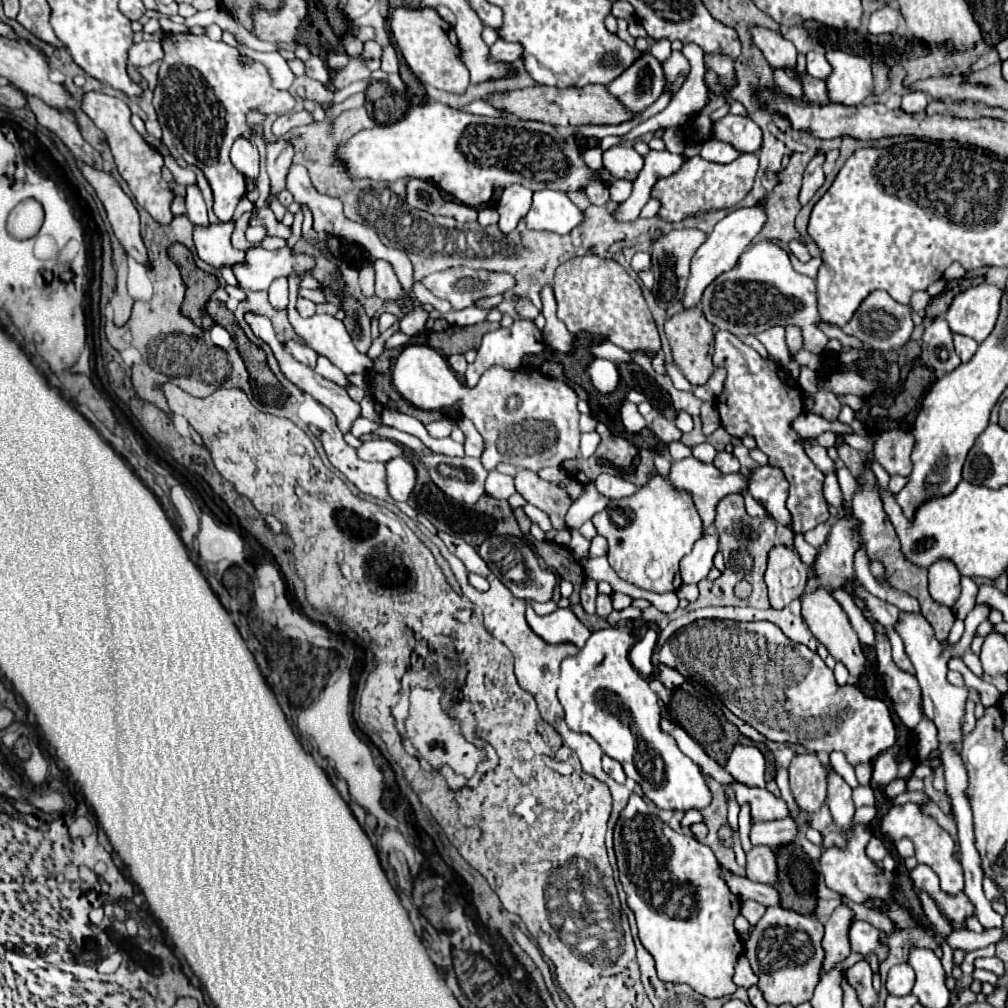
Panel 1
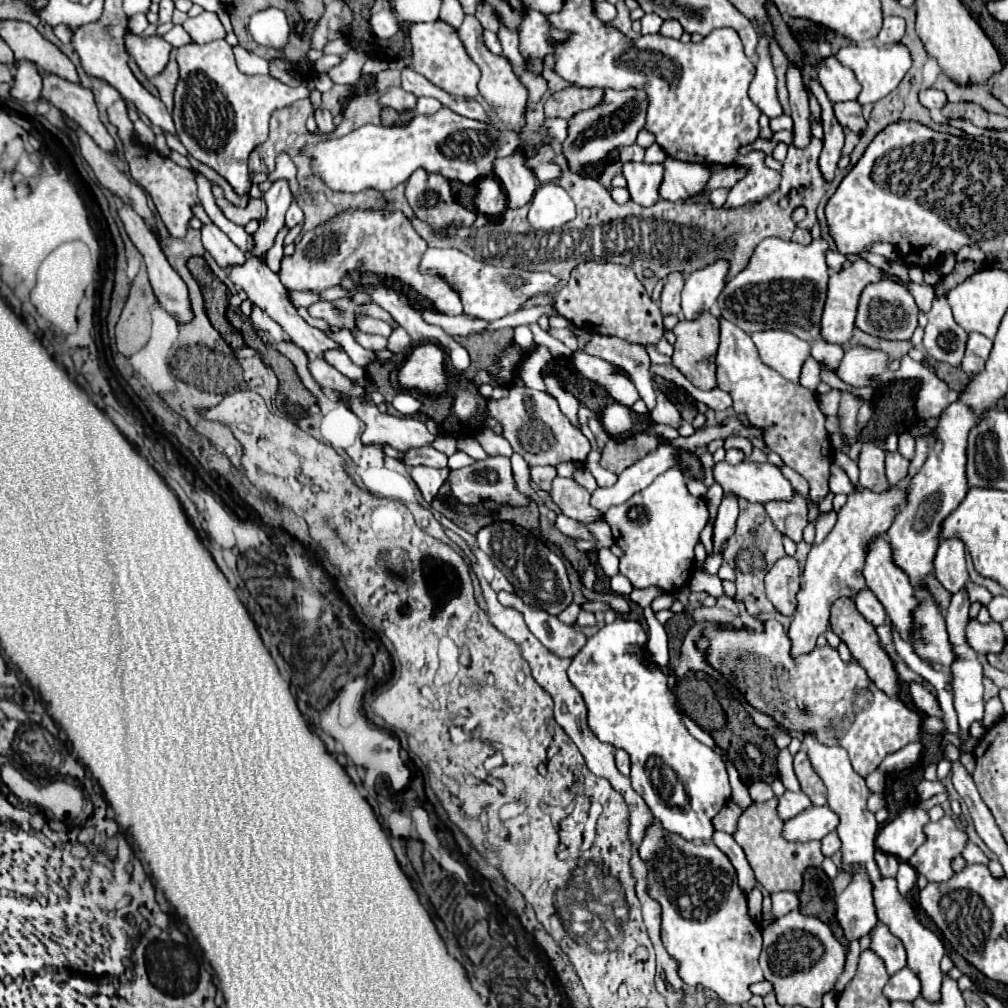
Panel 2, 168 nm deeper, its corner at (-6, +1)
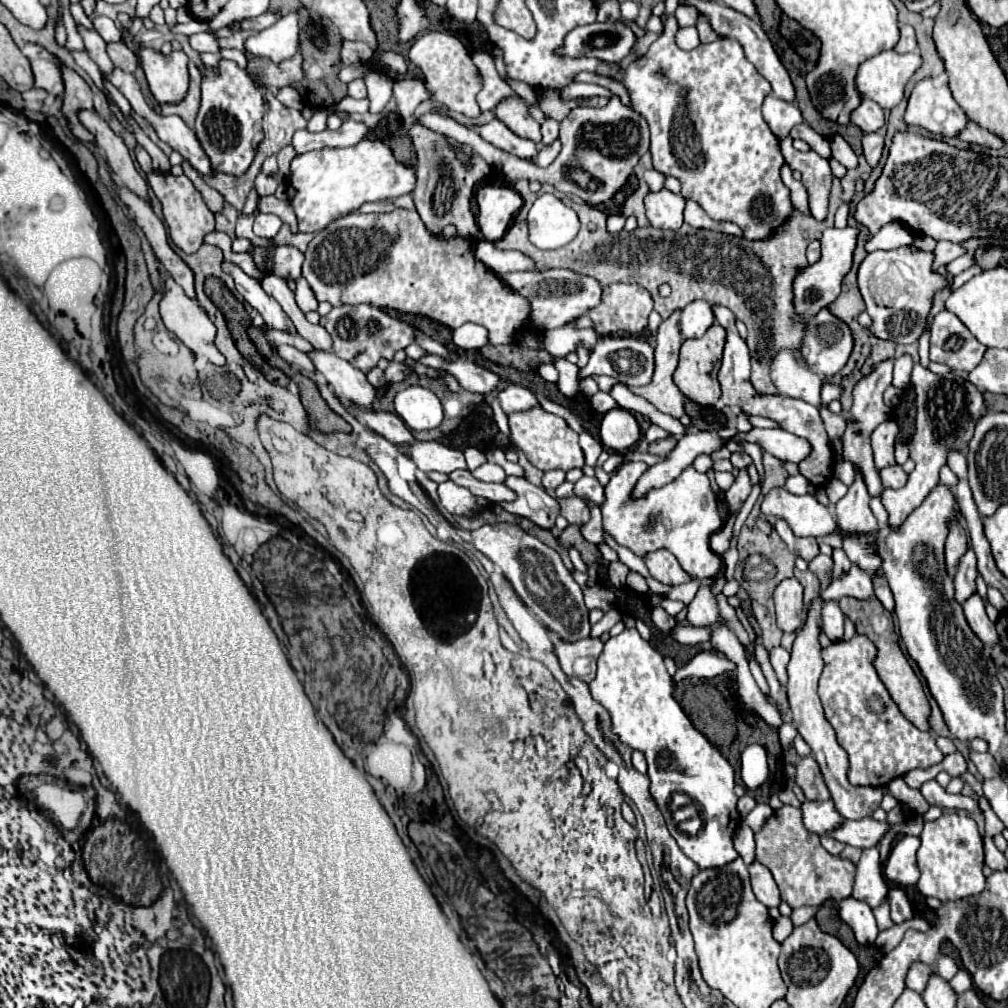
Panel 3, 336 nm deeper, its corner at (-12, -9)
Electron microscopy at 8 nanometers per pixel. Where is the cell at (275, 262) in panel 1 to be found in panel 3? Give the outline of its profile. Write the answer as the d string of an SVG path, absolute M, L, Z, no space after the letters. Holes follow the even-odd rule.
M398 208L390 214L360 214L360 212L352 212L344 218L338 218L334 220L328 228L324 228L322 232L318 232L312 242L308 244L308 250L306 250L306 262L304 262L304 268L302 268L302 276L308 280L310 288L314 290L318 302L330 302L332 306L340 306L342 300L344 304L348 306L356 306L356 304L370 304L370 306L378 306L378 308L390 308L390 310L396 310L396 312L402 312L402 314L420 314L420 316L428 316L448 328L460 328L462 324L466 322L474 322L474 324L480 324L488 330L488 344L512 344L512 338L518 334L518 332L524 332L524 330L530 330L538 336L542 336L542 332L538 332L532 322L530 322L530 302L520 296L518 292L514 292L508 284L504 284L490 268L486 268L476 256L474 256L474 242L470 238L462 238L458 236L456 228L454 226L446 226L440 234L432 234L424 222L420 220L418 212L416 210L404 210L404 208Z

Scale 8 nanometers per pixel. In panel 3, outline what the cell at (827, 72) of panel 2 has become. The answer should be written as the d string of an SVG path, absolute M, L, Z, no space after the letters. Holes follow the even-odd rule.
M864 98L862 104L854 110L852 124L858 124L864 134L876 132L878 128L884 126L884 112L882 112L882 108L874 100Z

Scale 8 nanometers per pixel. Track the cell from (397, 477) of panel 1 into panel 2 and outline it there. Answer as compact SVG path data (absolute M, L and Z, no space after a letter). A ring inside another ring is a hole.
M412 466L410 468L410 476L416 482L416 486L420 488L422 498L426 502L432 502L432 498L438 492L438 488L446 480L448 470L446 468L430 468L430 466Z

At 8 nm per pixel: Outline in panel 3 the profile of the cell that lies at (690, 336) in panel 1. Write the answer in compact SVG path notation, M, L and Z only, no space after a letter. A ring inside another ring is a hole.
M714 322L702 338L686 340L682 344L680 364L674 372L674 384L680 388L680 392L686 398L690 398L692 402L696 402L700 406L714 406L720 398L720 384L718 384L718 378L716 378L716 372L720 368L724 340L726 340L726 330L720 324Z

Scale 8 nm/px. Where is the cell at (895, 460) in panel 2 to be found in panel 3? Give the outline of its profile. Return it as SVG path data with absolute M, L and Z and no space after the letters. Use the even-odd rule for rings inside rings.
M888 466L880 470L880 478L882 478L882 486L884 488L902 488L908 480L908 474L902 470L902 466Z

